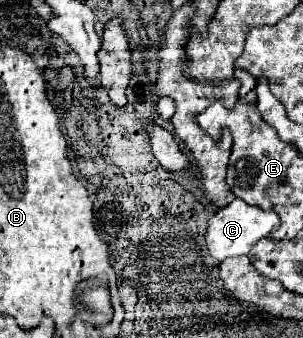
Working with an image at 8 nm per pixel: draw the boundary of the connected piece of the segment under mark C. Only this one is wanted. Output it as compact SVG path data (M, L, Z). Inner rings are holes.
M233 199L227 207L219 209L207 225L207 233L205 233L205 241L207 241L207 249L209 255L217 261L223 261L227 257L239 257L239 255L249 255L251 245L255 245L255 241L267 237L267 233L271 233L275 227L279 225L279 217L273 211L263 211L259 207L247 205L241 199Z

